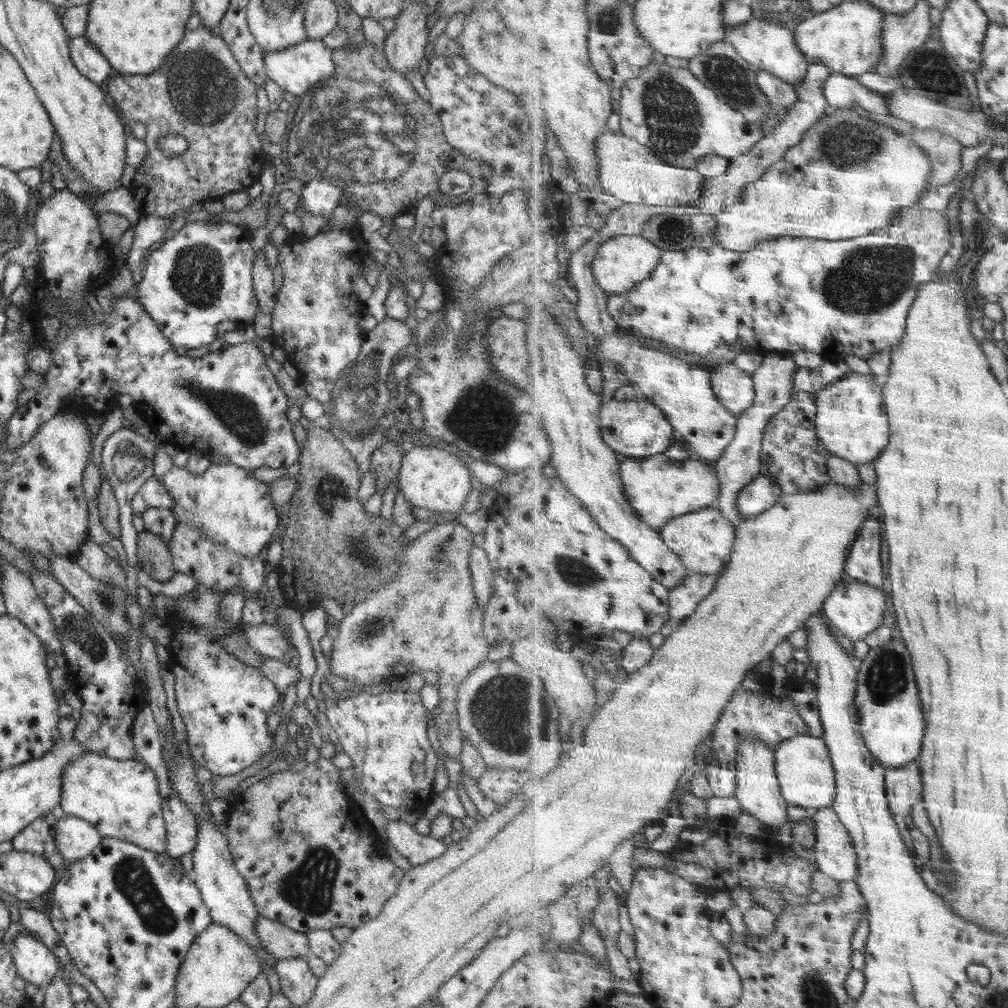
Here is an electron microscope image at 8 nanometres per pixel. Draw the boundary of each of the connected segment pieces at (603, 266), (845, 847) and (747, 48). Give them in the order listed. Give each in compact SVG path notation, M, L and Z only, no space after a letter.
M642 235L617 236L603 244L592 270L596 273L598 283L608 295L630 292L654 274L654 271L663 262L664 253L663 248L648 240L648 237Z
M832 807L812 811L812 814L817 822L816 864L836 880L856 881L860 876L859 853L851 832Z
M752 18L748 24L744 24L740 28L727 26L725 40L732 42L736 50L748 62L761 70L771 72L793 85L805 82L807 79L807 74L812 64L810 64L806 53L800 48L799 41L796 40L795 30L780 24L780 22Z

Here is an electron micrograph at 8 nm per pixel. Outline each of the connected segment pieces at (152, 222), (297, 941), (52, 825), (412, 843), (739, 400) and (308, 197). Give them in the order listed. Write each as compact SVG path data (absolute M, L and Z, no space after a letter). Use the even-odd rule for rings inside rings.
M140 214L138 222L132 227L134 242L132 242L130 252L126 254L123 264L126 264L130 271L138 274L142 257L147 250L164 241L164 233L171 223L172 220L169 217L158 218L158 216Z
M259 915L255 921L255 931L262 948L277 960L288 957L308 957L312 955L308 938L278 922Z
M51 813L42 816L28 824L22 832L14 836L12 840L14 850L22 852L34 852L40 856L44 856L46 860L52 863L54 870L60 872L63 867L64 860L56 851L56 818Z
M402 820L391 821L386 835L389 844L400 856L408 860L412 867L438 859L447 848L442 840L420 834L416 832L415 826Z
M733 363L721 366L713 374L713 387L720 402L737 415L743 415L756 404L755 378Z
M309 180L299 191L306 212L324 217L331 216L332 211L340 205L343 192L329 181Z

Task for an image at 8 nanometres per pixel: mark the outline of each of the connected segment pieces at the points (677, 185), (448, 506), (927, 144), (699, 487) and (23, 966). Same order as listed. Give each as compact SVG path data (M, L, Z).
M621 130L606 132L599 138L600 184L604 192L625 203L652 206L692 206L704 196L707 176L692 167L679 167L660 159L647 144L642 144Z
M414 446L402 458L398 486L406 500L418 508L445 515L462 510L472 490L470 467L454 453L437 446Z
M940 129L915 130L912 136L920 147L926 149L934 165L928 190L954 183L963 170L963 154L967 146L954 135L942 133Z
M668 453L646 459L624 458L623 479L632 505L648 524L660 532L672 519L712 506L722 490L716 463L698 456L683 461L672 459Z
M19 932L10 952L18 975L41 990L61 974L57 957L35 935Z

